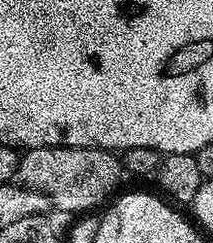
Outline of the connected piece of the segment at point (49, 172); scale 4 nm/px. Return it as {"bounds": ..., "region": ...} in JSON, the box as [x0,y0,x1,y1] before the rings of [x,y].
{"bounds":[16,146,124,216],"region":[[[32,146],[19,157],[16,178],[21,185],[50,197],[51,207],[59,206],[78,216],[93,211],[90,210],[93,206],[101,207],[119,189],[124,167],[119,155],[109,150],[89,146]]]}

